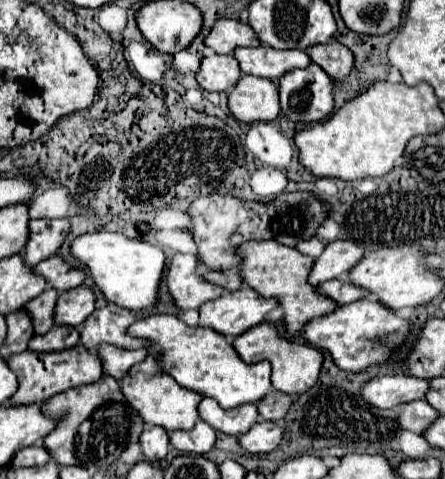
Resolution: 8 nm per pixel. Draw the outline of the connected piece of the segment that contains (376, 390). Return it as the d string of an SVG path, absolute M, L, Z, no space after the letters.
M383 375L365 383L361 395L367 403L381 409L391 409L403 403L425 399L429 381L411 375Z

